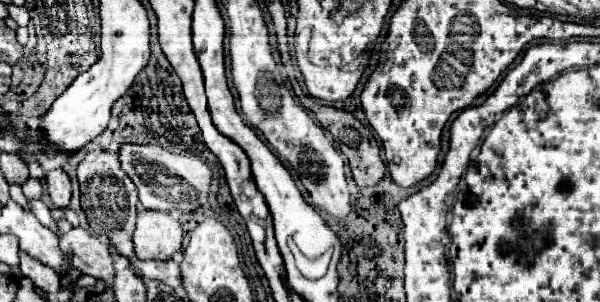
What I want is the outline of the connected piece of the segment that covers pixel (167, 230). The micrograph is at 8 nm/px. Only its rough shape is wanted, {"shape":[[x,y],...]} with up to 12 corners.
{"shape":[[171,213],[137,215],[137,259],[169,261],[183,229]]}

